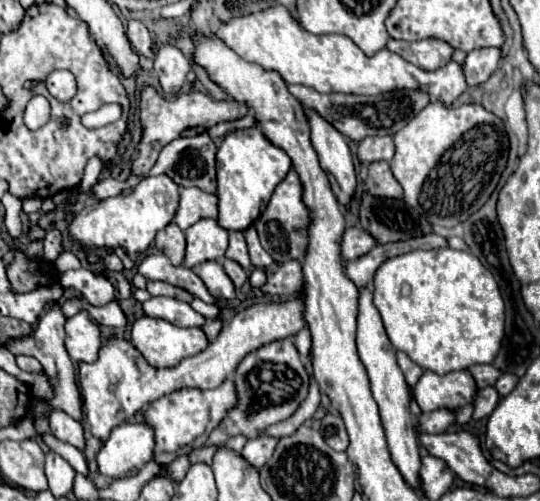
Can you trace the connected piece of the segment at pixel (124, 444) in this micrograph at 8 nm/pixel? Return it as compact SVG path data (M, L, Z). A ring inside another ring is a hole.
M122 423L98 453L102 475L122 479L154 459L154 429L146 423Z

